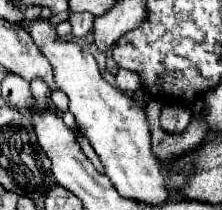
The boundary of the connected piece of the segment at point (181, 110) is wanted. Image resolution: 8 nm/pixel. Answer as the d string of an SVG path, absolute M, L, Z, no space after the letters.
M164 105L160 113L160 125L168 133L182 133L192 121L192 109L186 105Z

